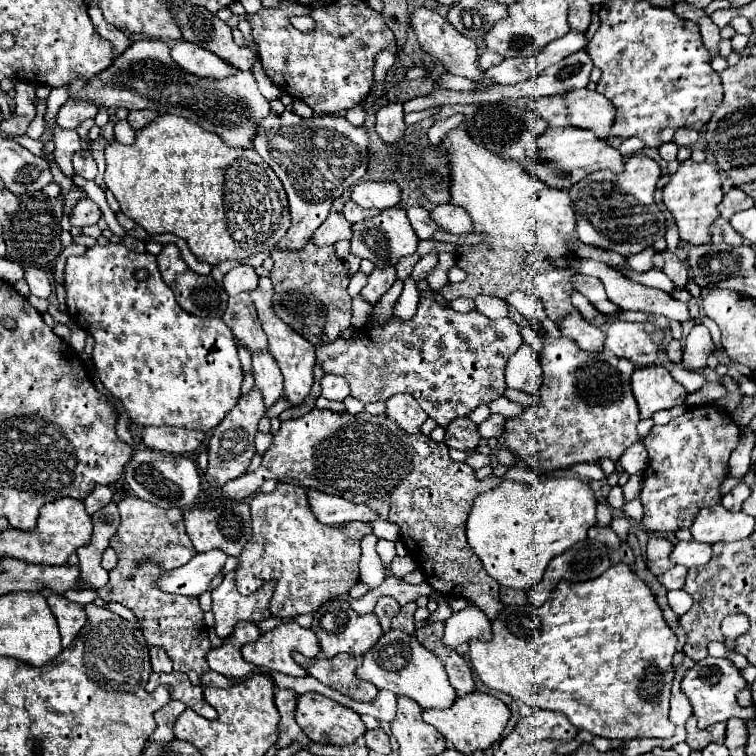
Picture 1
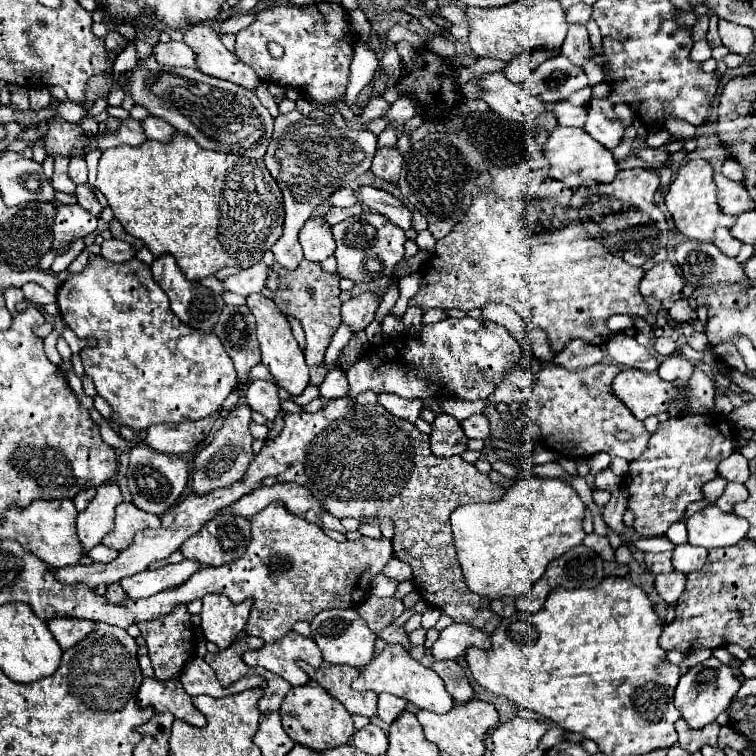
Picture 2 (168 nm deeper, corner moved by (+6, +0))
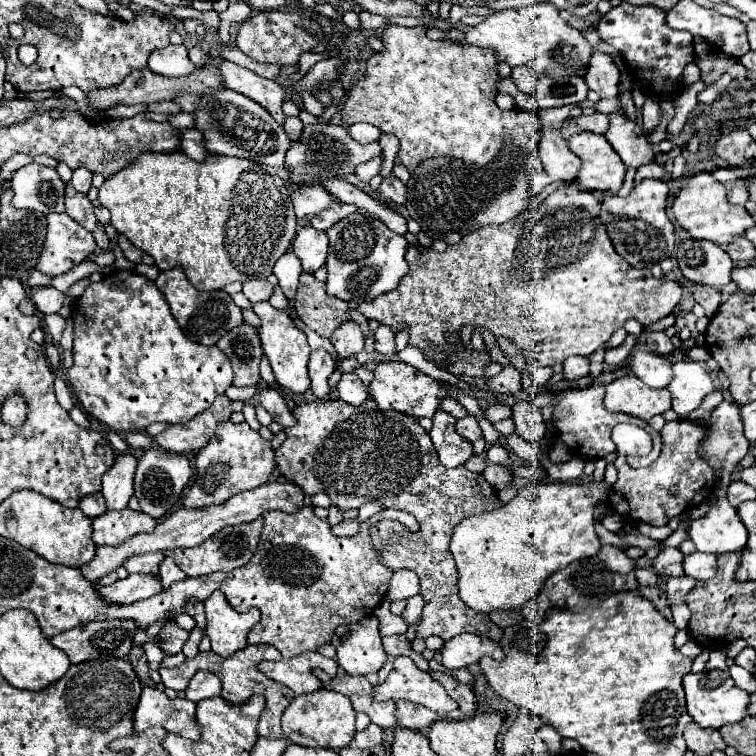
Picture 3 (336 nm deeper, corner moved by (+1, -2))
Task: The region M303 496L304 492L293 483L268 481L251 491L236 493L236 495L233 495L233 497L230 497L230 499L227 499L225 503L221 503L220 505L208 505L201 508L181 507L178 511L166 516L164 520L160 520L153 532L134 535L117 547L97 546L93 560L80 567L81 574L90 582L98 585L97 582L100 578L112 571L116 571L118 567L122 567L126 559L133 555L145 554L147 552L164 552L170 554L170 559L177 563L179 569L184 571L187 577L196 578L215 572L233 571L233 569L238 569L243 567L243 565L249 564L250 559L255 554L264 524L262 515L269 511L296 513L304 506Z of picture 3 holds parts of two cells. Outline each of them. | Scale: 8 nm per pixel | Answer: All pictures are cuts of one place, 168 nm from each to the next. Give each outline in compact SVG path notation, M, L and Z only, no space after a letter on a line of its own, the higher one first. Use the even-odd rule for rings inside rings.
M268 481L251 491L236 493L236 495L233 495L233 497L230 497L230 499L227 499L225 503L220 505L208 505L201 508L181 507L178 511L166 516L164 520L160 520L153 532L134 535L117 547L97 546L93 560L80 567L81 574L90 582L98 585L97 582L100 578L112 571L116 571L118 567L122 567L124 561L133 555L145 554L147 552L170 554L173 550L177 550L178 547L195 547L204 543L206 539L209 539L211 535L214 535L225 526L252 523L258 518L262 518L262 515L269 511L296 513L304 506L303 496L304 492L293 483Z
M258 518L252 523L228 525L211 535L201 545L191 548L178 547L170 553L170 559L177 563L179 569L184 571L187 577L202 577L215 572L230 572L233 569L249 564L255 554L261 536L264 520Z

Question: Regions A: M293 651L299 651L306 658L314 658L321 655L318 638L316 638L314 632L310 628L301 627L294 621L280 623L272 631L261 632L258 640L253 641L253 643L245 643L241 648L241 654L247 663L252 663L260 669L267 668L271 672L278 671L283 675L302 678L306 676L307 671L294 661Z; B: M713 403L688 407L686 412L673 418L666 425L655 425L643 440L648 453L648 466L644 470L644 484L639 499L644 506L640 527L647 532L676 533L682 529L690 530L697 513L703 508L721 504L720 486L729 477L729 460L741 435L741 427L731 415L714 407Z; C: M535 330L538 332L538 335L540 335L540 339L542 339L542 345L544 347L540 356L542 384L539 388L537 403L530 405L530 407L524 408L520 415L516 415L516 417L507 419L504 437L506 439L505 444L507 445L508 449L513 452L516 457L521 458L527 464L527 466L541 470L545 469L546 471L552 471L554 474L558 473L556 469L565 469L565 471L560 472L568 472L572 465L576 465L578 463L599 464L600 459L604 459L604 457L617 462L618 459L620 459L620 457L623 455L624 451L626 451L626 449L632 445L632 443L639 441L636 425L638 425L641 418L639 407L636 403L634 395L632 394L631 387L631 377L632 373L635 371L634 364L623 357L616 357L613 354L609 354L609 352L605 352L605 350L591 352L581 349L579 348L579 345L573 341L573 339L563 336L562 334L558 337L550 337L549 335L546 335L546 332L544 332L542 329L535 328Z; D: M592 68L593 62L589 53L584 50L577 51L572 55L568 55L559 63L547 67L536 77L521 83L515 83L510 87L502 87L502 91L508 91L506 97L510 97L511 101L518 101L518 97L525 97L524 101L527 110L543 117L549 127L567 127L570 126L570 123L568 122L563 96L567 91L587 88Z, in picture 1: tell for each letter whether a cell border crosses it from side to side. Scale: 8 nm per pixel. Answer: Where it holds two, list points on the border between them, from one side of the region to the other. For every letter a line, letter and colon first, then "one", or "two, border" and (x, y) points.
A: one
B: one
C: one
D: two, border (562, 96), (539, 96), (525, 101)

